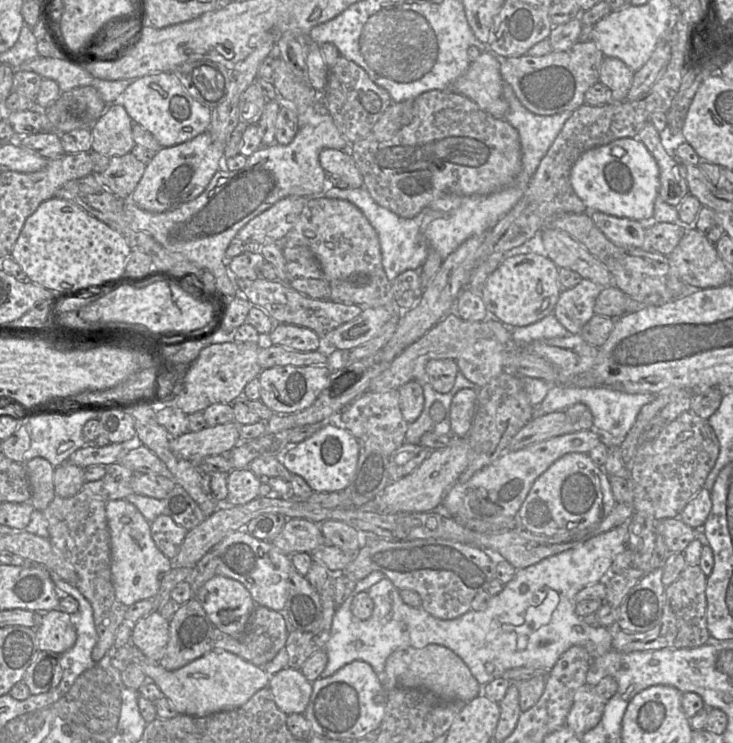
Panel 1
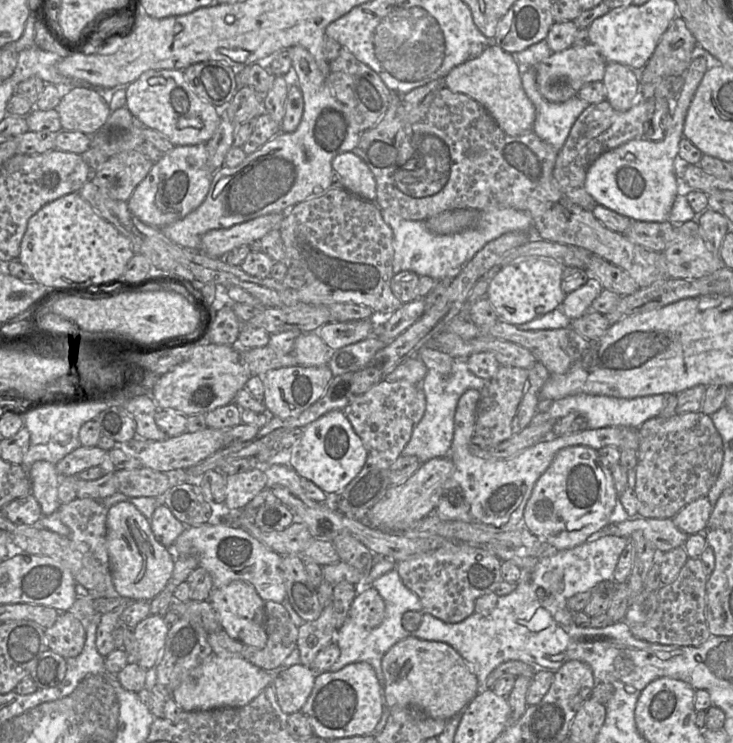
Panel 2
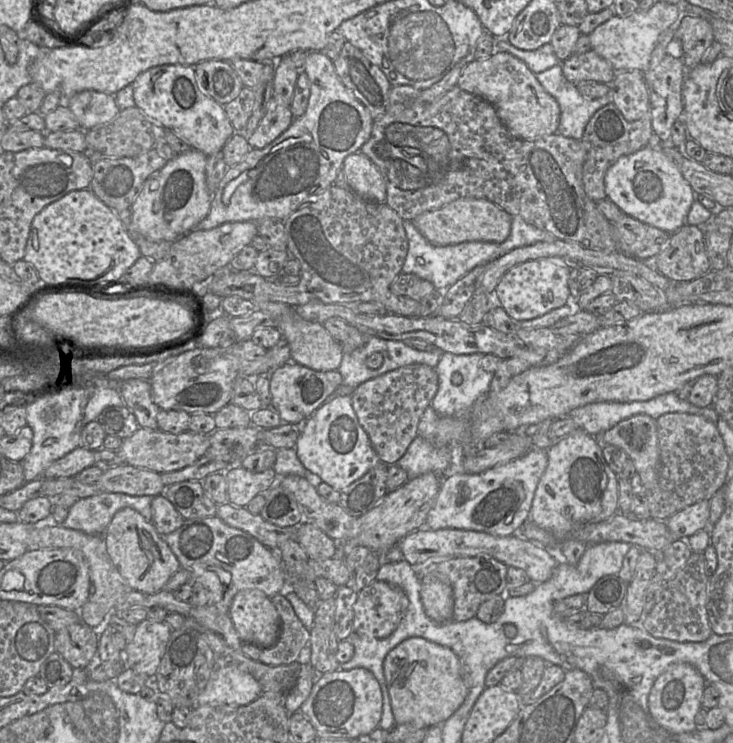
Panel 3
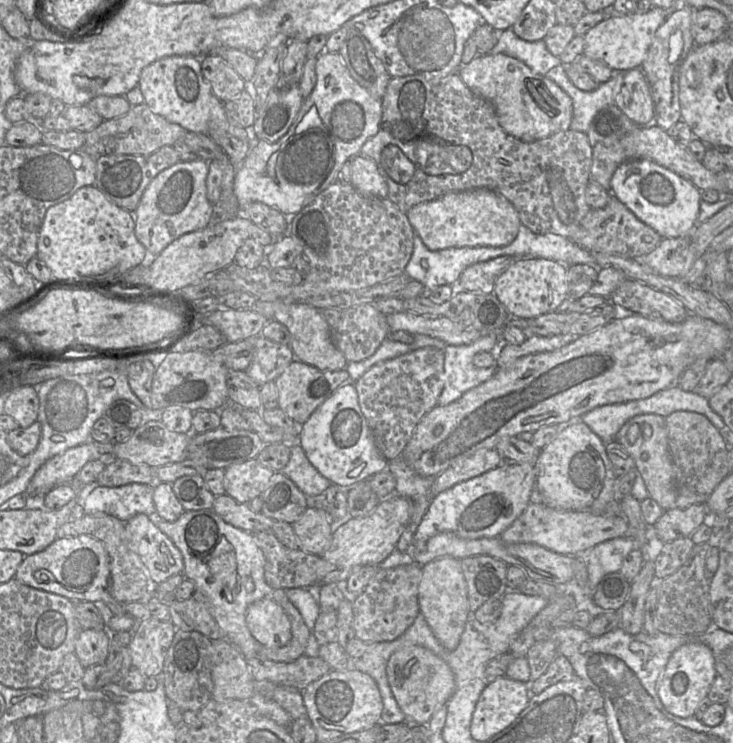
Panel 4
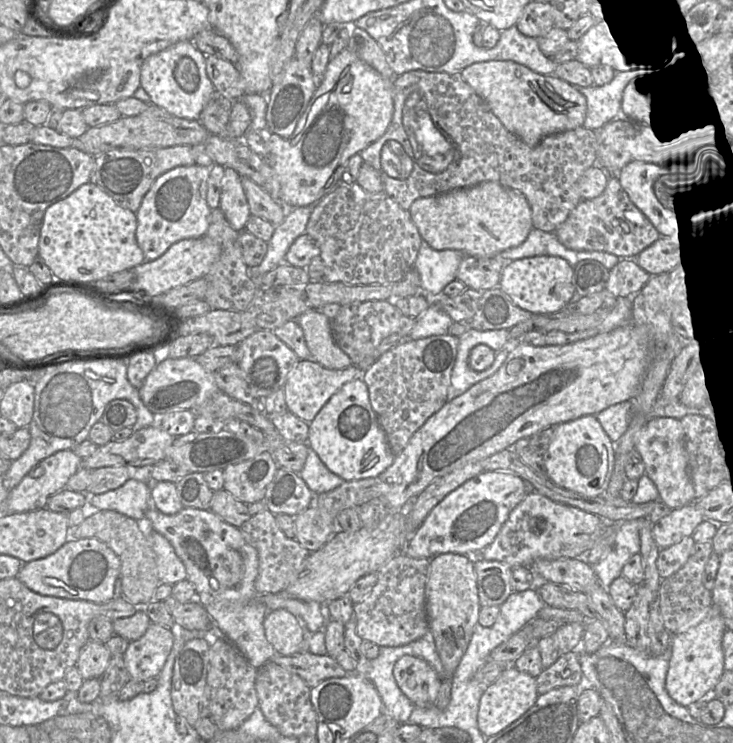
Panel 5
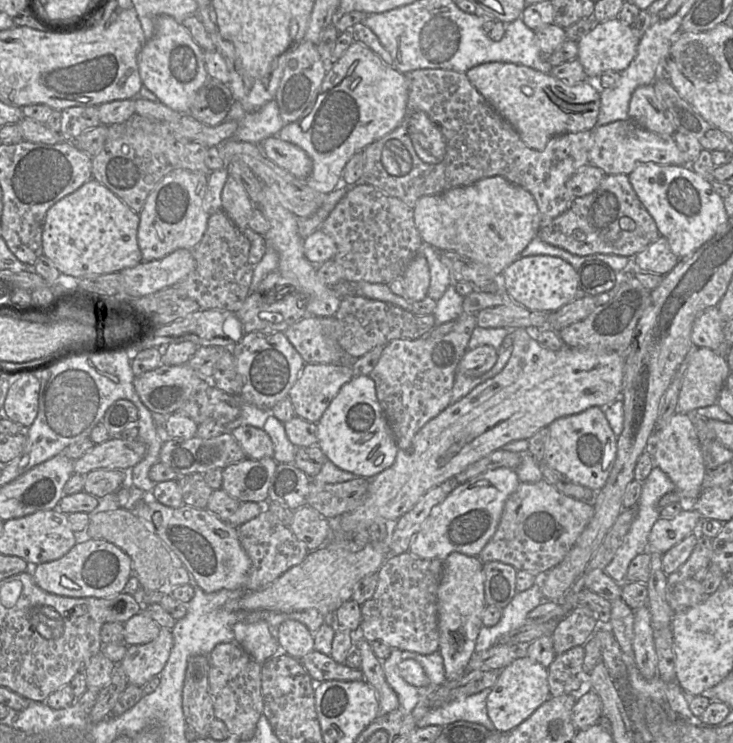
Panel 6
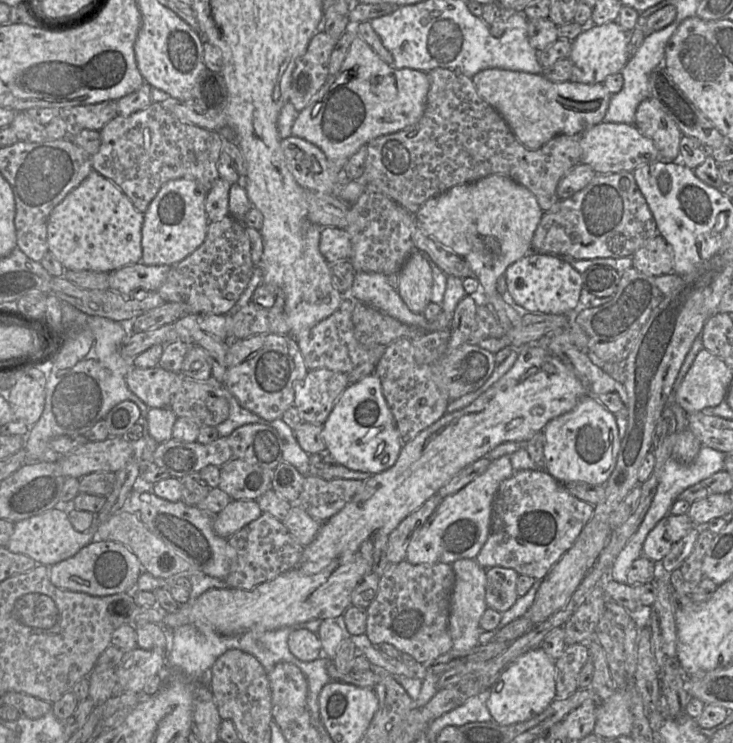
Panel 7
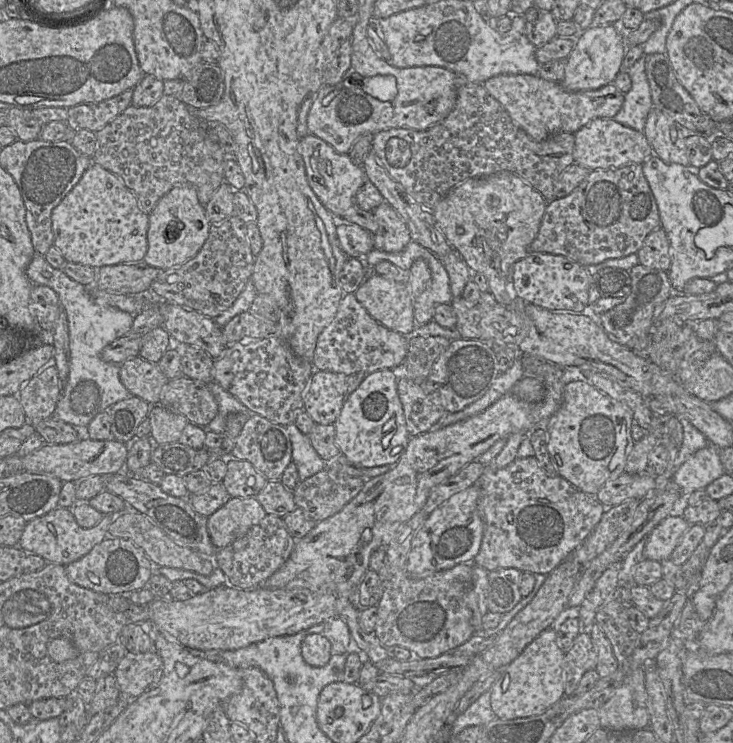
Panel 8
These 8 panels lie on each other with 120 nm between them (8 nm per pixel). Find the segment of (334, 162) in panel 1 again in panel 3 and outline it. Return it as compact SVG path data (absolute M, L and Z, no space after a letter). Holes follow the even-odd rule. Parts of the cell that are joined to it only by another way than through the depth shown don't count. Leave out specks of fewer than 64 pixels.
M364 154L348 155L342 165L348 188L359 197L378 203L385 203L386 184L374 163Z

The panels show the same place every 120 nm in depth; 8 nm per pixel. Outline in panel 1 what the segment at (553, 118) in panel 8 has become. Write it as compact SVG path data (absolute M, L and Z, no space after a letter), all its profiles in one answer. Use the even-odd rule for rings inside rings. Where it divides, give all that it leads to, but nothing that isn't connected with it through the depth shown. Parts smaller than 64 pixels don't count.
M484 51L480 56L469 65L464 74L455 79L448 90L466 96L475 102L479 108L496 119L504 119L508 110L508 103L502 92L504 80L500 74L501 59L490 51Z

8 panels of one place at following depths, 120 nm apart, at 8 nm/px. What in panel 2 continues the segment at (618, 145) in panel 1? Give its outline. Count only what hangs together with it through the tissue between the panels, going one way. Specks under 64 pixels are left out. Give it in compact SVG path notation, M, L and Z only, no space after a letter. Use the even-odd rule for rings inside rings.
M697 46L692 53L692 62L684 74L684 85L675 99L672 124L661 141L653 142L634 139L610 150L589 168L585 189L598 205L602 205L631 220L643 222L666 222L669 219L673 203L678 195L678 180L675 172L675 159L679 153L679 143L683 138L683 129L688 108L696 90L709 68L709 56Z

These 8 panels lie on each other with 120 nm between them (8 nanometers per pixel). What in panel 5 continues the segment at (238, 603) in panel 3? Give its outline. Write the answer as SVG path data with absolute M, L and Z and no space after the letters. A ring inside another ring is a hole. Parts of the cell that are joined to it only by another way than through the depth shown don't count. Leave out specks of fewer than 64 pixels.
M285 609L270 611L264 618L265 636L276 652L292 656L304 651L304 633L297 618Z

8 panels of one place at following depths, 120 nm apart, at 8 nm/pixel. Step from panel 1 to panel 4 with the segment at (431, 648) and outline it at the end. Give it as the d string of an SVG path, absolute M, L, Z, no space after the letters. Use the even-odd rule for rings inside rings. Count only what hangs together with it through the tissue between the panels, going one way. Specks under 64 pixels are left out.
M417 645L395 651L386 667L388 682L409 724L427 725L436 709L453 695L456 682L449 665L431 650Z

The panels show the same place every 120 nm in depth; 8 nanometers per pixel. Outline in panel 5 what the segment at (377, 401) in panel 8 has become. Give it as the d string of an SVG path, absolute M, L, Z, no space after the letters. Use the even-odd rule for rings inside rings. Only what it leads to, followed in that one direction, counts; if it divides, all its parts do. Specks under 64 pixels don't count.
M356 378L344 384L321 408L313 421L309 423L307 444L325 466L344 481L379 477L395 459L385 432L371 407L368 388L362 378Z

